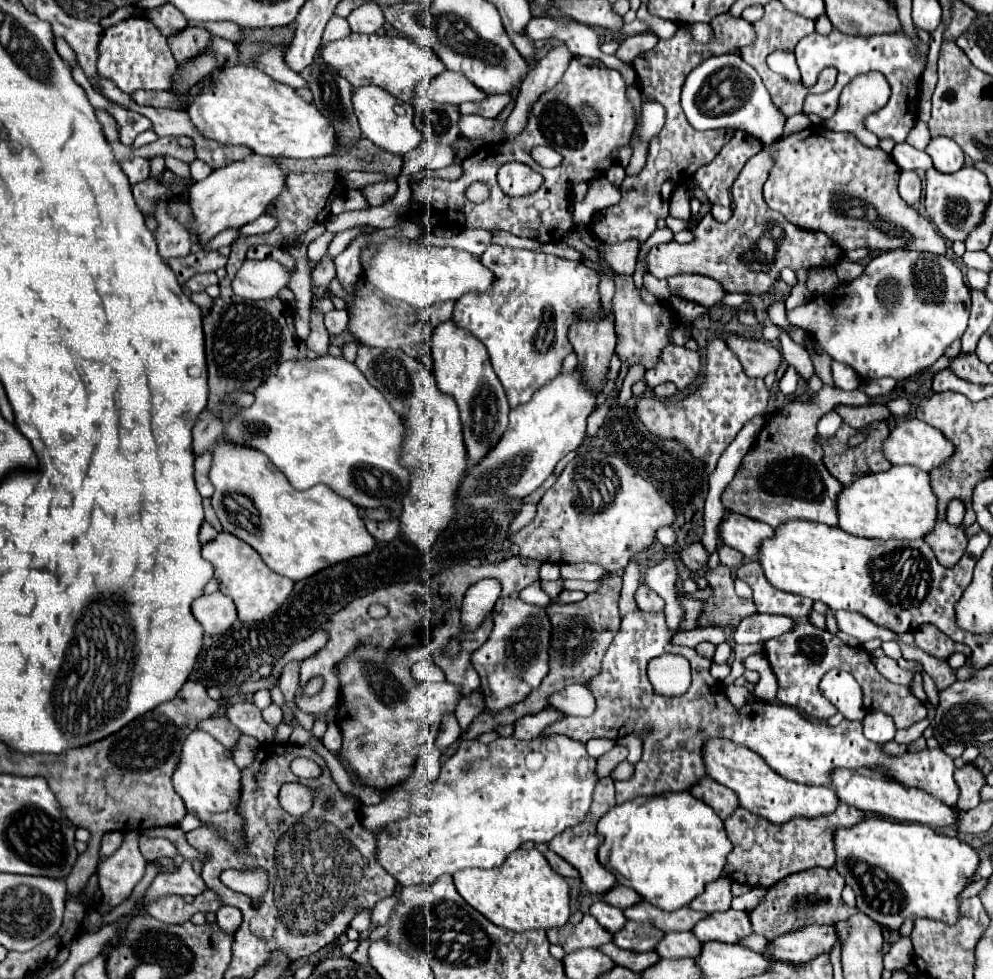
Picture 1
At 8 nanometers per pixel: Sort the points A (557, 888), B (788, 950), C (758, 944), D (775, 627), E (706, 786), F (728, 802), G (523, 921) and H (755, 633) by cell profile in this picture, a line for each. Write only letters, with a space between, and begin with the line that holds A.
A G
B
C
D H
E F

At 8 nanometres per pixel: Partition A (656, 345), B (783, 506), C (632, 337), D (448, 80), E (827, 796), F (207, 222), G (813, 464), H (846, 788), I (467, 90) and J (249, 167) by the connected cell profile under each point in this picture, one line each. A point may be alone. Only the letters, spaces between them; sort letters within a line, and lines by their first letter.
A C
B G
D I
E
F J
H

